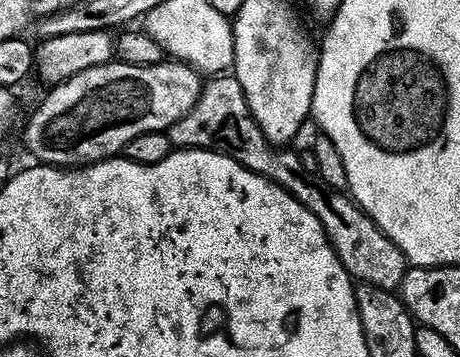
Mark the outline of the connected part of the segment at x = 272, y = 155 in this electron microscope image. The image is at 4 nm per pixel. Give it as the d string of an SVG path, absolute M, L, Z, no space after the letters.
M217 76L210 82L213 83L210 86L208 83L202 89L201 98L195 104L195 108L191 108L191 112L187 112L187 116L180 118L167 131L174 147L183 150L210 150L216 154L222 154L239 164L243 164L243 168L247 168L256 174L261 174L264 178L271 179L275 185L282 186L287 193L295 196L295 200L299 200L299 204L306 206L317 217L319 224L323 224L323 228L327 232L329 241L332 242L339 260L347 268L347 272L353 279L367 286L374 286L375 288L383 288L384 290L394 292L400 291L405 285L407 273L407 259L404 252L373 223L373 219L353 201L348 193L332 190L331 187L326 186L320 180L312 182L309 179L308 172L301 170L301 158L299 155L292 154L289 151L292 149L278 148L274 143L267 140L263 128L259 128L259 124L251 112L247 96L243 92L243 88L237 83L236 77Z

